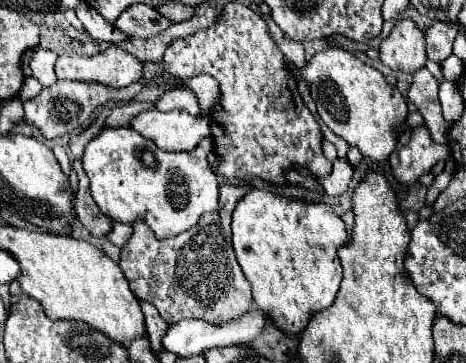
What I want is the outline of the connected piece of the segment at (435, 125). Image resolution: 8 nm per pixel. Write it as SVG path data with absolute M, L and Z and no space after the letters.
M421 68L413 74L413 84L409 88L407 98L425 118L425 124L431 130L433 140L439 142L439 144L447 144L449 124L441 116L437 90L439 90L439 82L433 78L433 74L427 68Z

